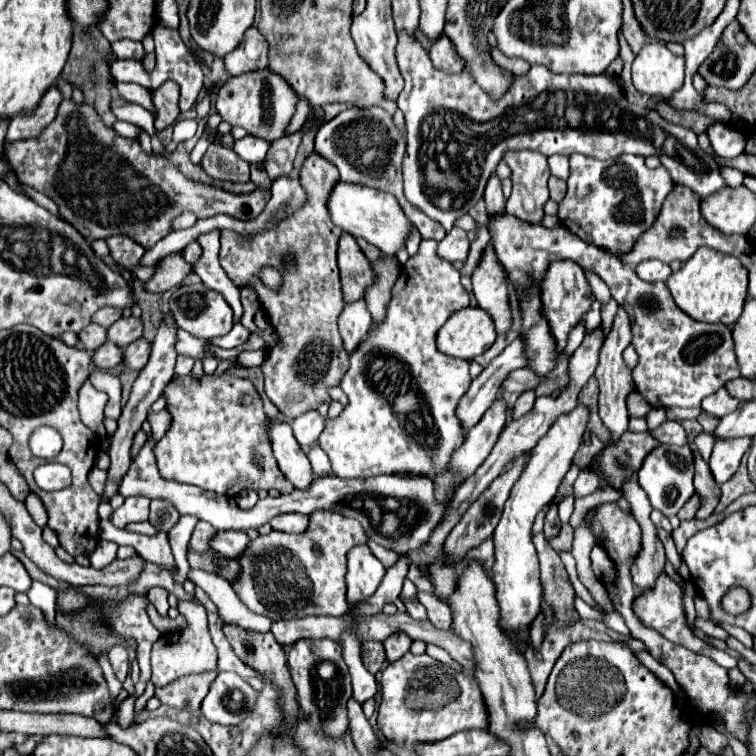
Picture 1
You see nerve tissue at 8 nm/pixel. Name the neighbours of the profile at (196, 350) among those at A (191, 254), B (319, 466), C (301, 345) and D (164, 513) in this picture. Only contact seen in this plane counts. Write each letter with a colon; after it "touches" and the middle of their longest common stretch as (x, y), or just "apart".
A: apart
B: apart
C: apart
D: apart

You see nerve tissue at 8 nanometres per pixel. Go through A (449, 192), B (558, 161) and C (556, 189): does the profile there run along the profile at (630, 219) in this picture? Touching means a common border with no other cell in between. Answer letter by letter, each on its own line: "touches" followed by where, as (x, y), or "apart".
A: touches (609, 158)
B: touches (569, 168)
C: touches (565, 192)

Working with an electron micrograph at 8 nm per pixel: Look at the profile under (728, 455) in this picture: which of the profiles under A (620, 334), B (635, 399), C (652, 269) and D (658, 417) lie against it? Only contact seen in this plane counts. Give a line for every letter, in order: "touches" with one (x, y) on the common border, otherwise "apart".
A: apart
B: apart
C: apart
D: apart

